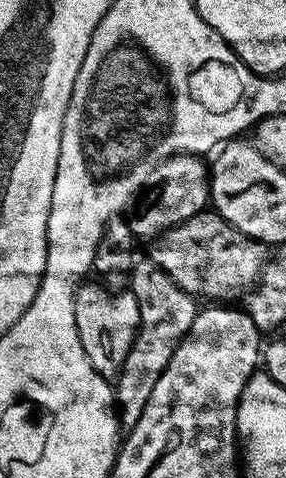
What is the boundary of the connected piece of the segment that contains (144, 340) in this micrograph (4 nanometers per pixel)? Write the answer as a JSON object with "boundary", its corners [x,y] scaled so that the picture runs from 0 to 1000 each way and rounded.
{"boundary":[[[517,542],[483,544],[469,552],[458,609],[486,634],[493,684],[465,732],[444,743],[423,782],[402,793],[409,862],[437,893],[486,885],[486,868],[500,868],[500,851],[514,851],[514,835],[528,835],[528,818],[542,818],[556,785],[570,785],[584,759],[598,759],[598,743],[654,701],[696,653],[696,638],[675,615],[643,613],[538,546]]]}

